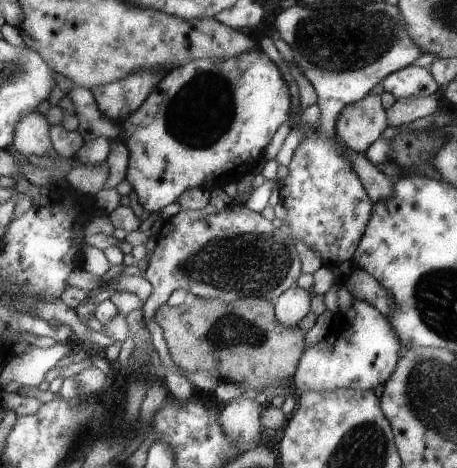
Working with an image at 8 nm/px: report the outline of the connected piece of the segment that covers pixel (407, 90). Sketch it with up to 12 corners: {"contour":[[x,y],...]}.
{"contour":[[402,67],[383,80],[397,99],[440,95],[429,69]]}

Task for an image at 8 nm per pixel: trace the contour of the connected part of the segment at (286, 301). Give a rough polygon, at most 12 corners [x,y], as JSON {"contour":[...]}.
{"contour":[[294,284],[273,301],[275,317],[297,326],[310,312],[310,291]]}

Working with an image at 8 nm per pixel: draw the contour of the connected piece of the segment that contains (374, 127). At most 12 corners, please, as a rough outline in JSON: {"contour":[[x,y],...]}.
{"contour":[[382,96],[347,104],[336,130],[365,153],[387,126]]}

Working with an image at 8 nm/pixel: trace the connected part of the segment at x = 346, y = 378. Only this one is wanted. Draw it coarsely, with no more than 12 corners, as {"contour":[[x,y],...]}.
{"contour":[[353,296],[291,380],[302,392],[374,391],[402,344],[388,318]]}

